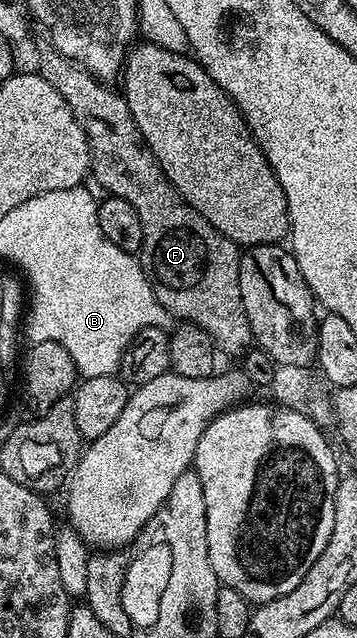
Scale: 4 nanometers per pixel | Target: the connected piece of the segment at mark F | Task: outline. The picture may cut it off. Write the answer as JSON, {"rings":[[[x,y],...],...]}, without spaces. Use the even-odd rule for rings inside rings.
{"rings":[[[55,50],[41,51],[39,75],[46,78],[46,82],[50,82],[50,86],[62,94],[62,98],[66,98],[66,106],[70,106],[74,118],[82,126],[88,139],[88,149],[92,151],[91,179],[96,179],[105,188],[103,191],[107,195],[122,198],[134,206],[138,222],[142,222],[142,246],[138,259],[148,276],[156,301],[177,321],[196,324],[206,330],[221,353],[229,352],[230,355],[239,357],[248,352],[254,341],[250,322],[246,318],[246,306],[242,306],[242,286],[238,286],[241,249],[233,240],[210,226],[202,214],[195,212],[181,198],[148,149],[148,143],[142,138],[130,114],[130,106],[119,91],[114,92],[105,81],[94,78],[75,60],[67,60]]]}

